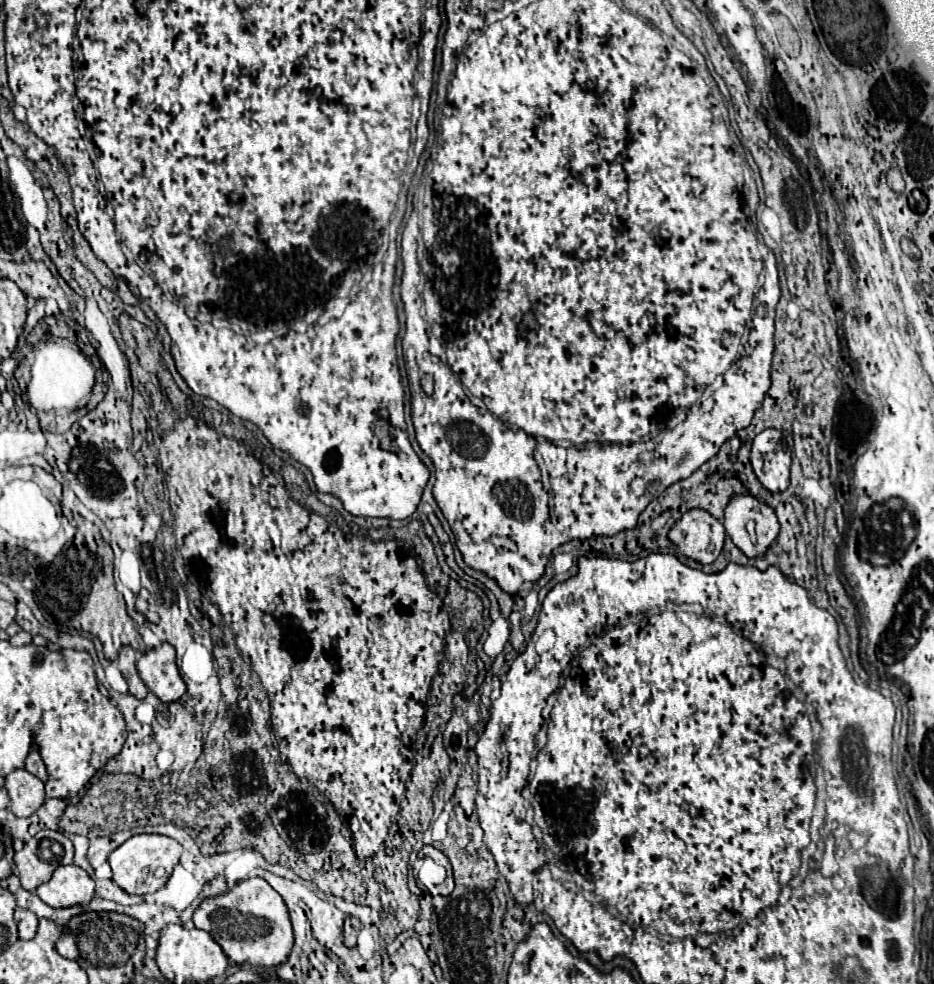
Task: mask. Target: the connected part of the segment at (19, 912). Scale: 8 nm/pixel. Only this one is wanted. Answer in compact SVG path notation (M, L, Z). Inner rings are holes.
M16 908L16 912L14 912L14 920L16 920L16 924L18 924L18 934L20 934L20 938L30 940L30 938L36 934L38 918L36 918L36 914L32 914L30 910Z

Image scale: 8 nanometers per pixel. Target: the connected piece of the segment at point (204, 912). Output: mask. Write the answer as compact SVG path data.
M264 878L242 880L232 890L206 898L194 912L194 924L222 946L230 962L240 966L274 968L288 958L294 942L288 908Z

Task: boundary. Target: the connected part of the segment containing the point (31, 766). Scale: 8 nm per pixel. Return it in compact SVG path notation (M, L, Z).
M30 752L28 758L26 758L26 770L34 776L38 776L42 782L48 780L48 772L46 772L46 766L42 762L42 758L38 756L38 752Z

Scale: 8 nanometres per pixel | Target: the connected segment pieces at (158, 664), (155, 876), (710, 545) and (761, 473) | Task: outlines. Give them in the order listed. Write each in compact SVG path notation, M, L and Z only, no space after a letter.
M170 644L144 652L136 668L148 690L162 702L178 702L186 694L184 680L176 668L176 652Z
M162 834L132 836L108 856L110 868L114 872L112 880L128 894L152 894L168 882L174 866L180 860L180 850L182 850L182 844L178 840Z
M690 510L670 530L668 538L678 550L698 564L712 564L724 546L726 530L722 522L704 510Z
M768 428L754 438L750 462L760 484L772 494L784 492L790 484L790 450L780 430Z

